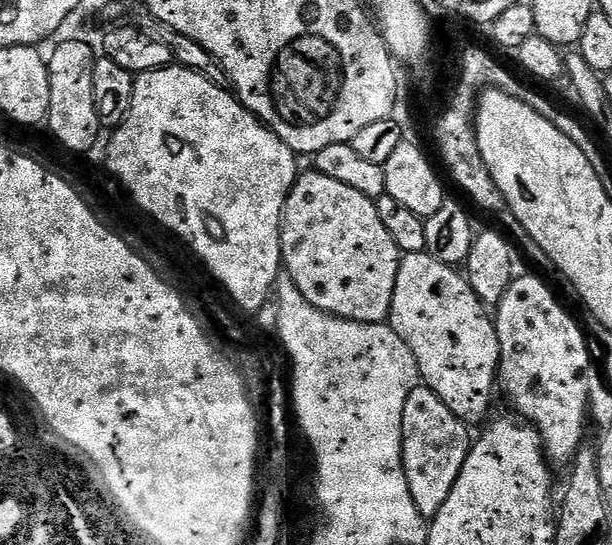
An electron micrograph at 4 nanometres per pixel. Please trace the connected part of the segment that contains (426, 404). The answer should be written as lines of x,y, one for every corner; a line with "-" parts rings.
417,383
406,398
406,408
402,411
402,455
404,456
404,470
406,483
410,483
410,495
414,495
414,503
418,511
426,519
436,517
442,511
446,499
450,499
450,491
466,463
468,453
472,450
473,434
468,434
470,425
463,422
449,407
443,403
428,385

